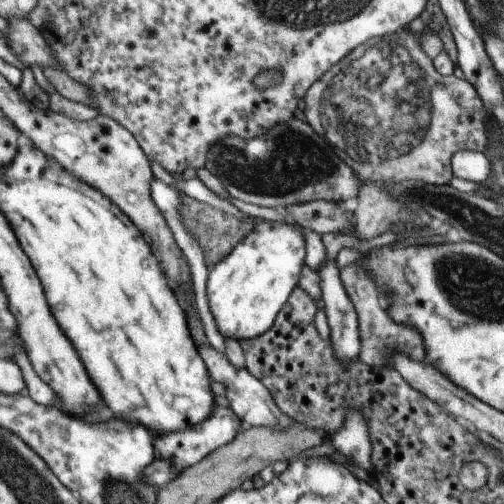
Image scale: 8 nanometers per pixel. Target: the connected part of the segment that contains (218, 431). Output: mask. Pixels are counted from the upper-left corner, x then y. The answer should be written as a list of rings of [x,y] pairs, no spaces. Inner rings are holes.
[[[217,406],[213,416],[204,423],[198,424],[195,428],[188,428],[185,432],[175,432],[161,436],[155,442],[157,458],[173,460],[179,468],[189,468],[200,463],[206,456],[233,442],[241,433],[245,425],[232,408]]]

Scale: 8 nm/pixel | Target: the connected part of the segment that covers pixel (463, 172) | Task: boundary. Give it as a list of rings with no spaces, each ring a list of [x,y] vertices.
[[[460,150],[452,156],[452,176],[483,184],[490,175],[490,162],[479,151]]]

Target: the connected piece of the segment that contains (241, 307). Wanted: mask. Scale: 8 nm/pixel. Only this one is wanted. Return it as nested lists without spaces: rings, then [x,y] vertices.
[[[262,220],[255,224],[257,233],[251,233],[237,248],[220,263],[211,268],[207,294],[217,326],[226,339],[254,339],[269,332],[276,323],[282,308],[288,303],[293,291],[300,284],[305,266],[305,238],[293,225]]]

